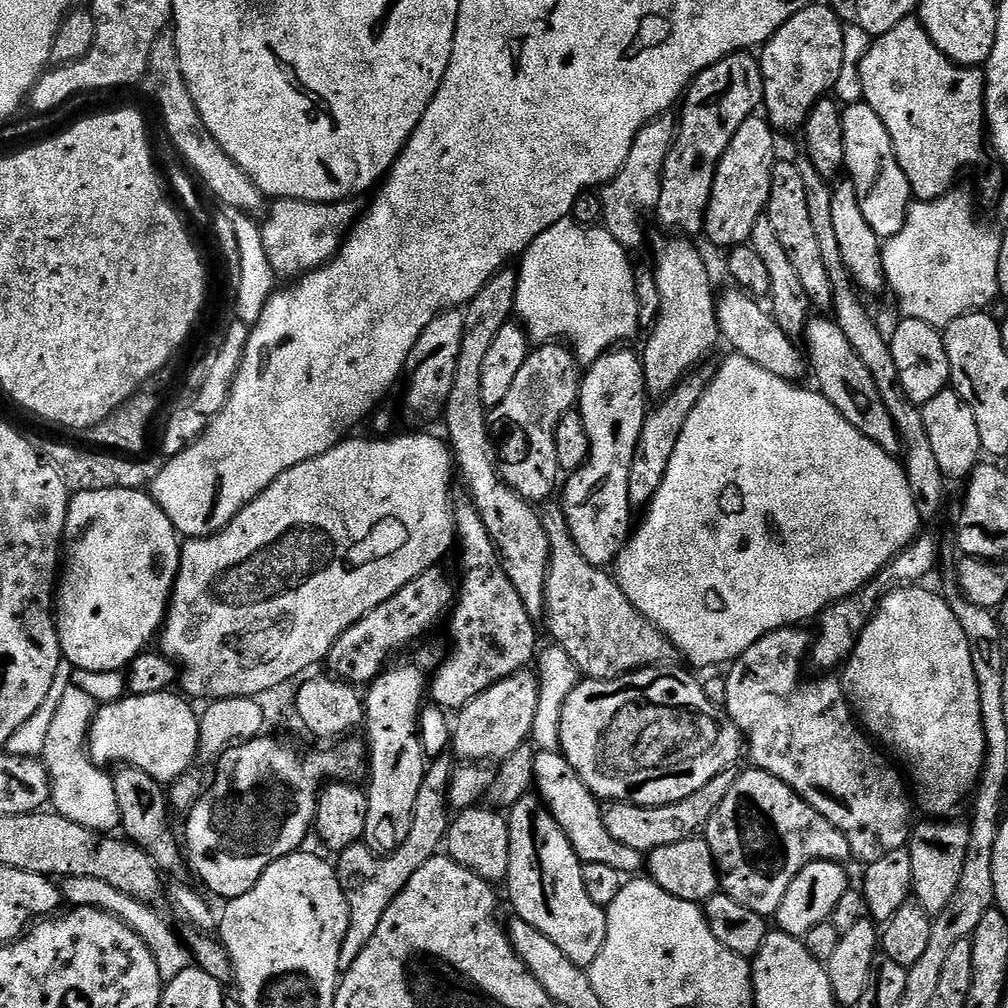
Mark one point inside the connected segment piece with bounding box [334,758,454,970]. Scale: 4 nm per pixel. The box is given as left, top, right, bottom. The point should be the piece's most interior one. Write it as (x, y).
(371, 881)

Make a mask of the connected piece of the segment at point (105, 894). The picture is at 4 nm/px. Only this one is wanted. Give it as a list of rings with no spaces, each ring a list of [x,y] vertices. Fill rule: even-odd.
[[[63,877],[60,882],[61,897],[71,907],[96,908],[112,913],[126,922],[131,929],[147,942],[147,948],[154,954],[159,974],[167,982],[188,968],[192,962],[191,951],[180,940],[167,920],[154,909],[153,905],[138,900],[116,888],[107,881],[94,877]]]

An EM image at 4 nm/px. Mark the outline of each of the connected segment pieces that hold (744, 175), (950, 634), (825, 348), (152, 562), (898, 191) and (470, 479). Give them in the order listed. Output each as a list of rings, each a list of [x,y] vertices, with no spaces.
[[[757,114],[746,118],[742,126],[738,126],[738,134],[730,138],[730,146],[726,146],[726,152],[718,162],[718,170],[714,174],[714,190],[710,194],[708,213],[704,219],[703,235],[708,236],[712,244],[717,244],[723,250],[731,250],[747,245],[754,234],[754,222],[758,222],[760,216],[765,215],[770,198],[770,178],[772,167],[778,163],[776,156],[777,133],[763,115]]]
[[[897,586],[885,595],[880,601],[875,616],[868,621],[862,634],[856,643],[856,649],[848,657],[843,665],[842,683],[844,693],[848,695],[848,703],[852,705],[852,711],[858,717],[859,723],[889,753],[893,752],[902,763],[908,767],[907,775],[910,777],[910,788],[914,793],[915,803],[925,812],[928,818],[948,818],[960,803],[967,801],[975,793],[976,785],[980,782],[980,771],[984,765],[984,755],[986,754],[986,738],[982,734],[982,710],[978,702],[978,682],[974,678],[974,662],[970,662],[970,646],[966,646],[966,634],[962,634],[962,626],[958,626],[958,618],[950,610],[950,606],[944,600],[943,595],[927,592],[924,586]]]
[[[813,315],[804,327],[802,337],[810,376],[816,379],[815,387],[830,402],[830,406],[834,406],[834,410],[838,410],[838,414],[842,414],[842,418],[854,426],[854,430],[862,430],[870,442],[899,457],[902,452],[900,435],[894,426],[894,418],[890,418],[890,410],[886,410],[886,402],[882,402],[882,394],[878,394],[878,386],[874,386],[874,378],[870,378],[870,370],[866,370],[862,358],[854,354],[854,346],[850,346],[835,319],[828,317],[827,320],[824,316],[827,315]]]
[[[98,489],[75,493],[68,502],[68,517],[64,527],[64,543],[62,545],[62,575],[58,580],[58,591],[54,597],[54,615],[60,654],[65,660],[72,663],[73,669],[81,668],[91,672],[118,672],[127,669],[135,656],[149,647],[148,644],[157,639],[158,633],[163,629],[164,617],[168,615],[168,601],[172,598],[172,587],[176,585],[176,575],[180,569],[181,537],[170,518],[158,506],[147,491],[134,489]]]
[[[866,103],[847,105],[841,114],[842,141],[845,150],[843,171],[847,179],[854,182],[854,191],[858,194],[858,207],[866,217],[870,230],[878,234],[881,242],[894,238],[908,217],[908,210],[914,197],[902,166],[894,154],[894,142],[890,142],[890,133],[882,126],[882,118],[870,110]]]
[[[505,266],[478,290],[478,294],[463,309],[464,329],[458,350],[458,370],[454,370],[454,386],[442,409],[442,417],[448,423],[447,443],[450,445],[458,472],[468,483],[470,502],[478,510],[490,538],[500,554],[500,566],[506,578],[518,590],[522,606],[526,606],[529,616],[536,618],[544,612],[546,602],[546,578],[550,562],[550,538],[546,526],[542,526],[542,515],[536,512],[529,501],[524,500],[500,476],[494,459],[494,436],[488,433],[490,420],[486,415],[484,402],[484,382],[486,364],[484,359],[493,355],[500,339],[500,331],[513,319],[516,310],[516,291],[521,277]]]

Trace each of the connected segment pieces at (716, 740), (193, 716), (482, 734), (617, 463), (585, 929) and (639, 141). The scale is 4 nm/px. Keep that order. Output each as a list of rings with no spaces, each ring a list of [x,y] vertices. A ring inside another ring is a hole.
[[[653,666],[650,668],[639,668],[637,672],[629,672],[627,676],[620,676],[616,680],[590,680],[581,679],[576,688],[566,698],[561,710],[560,749],[562,755],[578,770],[578,778],[587,786],[596,799],[601,802],[627,802],[629,804],[640,804],[643,808],[661,808],[667,804],[677,804],[686,798],[690,798],[696,792],[704,791],[714,778],[718,778],[723,772],[729,771],[742,760],[742,753],[746,748],[746,741],[738,726],[728,719],[728,713],[724,708],[715,708],[706,698],[704,685],[698,679],[695,680],[689,669],[668,668],[669,666]]]
[[[174,693],[128,694],[123,700],[97,707],[88,732],[88,753],[93,762],[99,766],[129,764],[161,782],[179,780],[198,760],[200,716],[183,695]]]
[[[532,670],[515,672],[510,678],[490,686],[478,698],[474,698],[465,708],[459,709],[454,716],[454,727],[450,732],[450,748],[456,751],[464,762],[501,762],[507,759],[514,750],[522,746],[532,735],[534,718],[538,711],[540,682],[537,673]]]
[[[620,346],[605,352],[587,365],[583,373],[578,411],[590,438],[590,454],[586,463],[562,484],[562,507],[570,534],[582,558],[603,569],[615,565],[630,539],[630,466],[634,462],[644,418],[650,411],[650,400],[644,390],[644,361],[637,353],[635,356],[626,349]]]
[[[536,794],[522,797],[507,813],[507,818],[510,866],[506,887],[512,899],[512,912],[550,938],[570,962],[585,970],[591,968],[606,942],[608,913],[586,894],[586,882],[582,882],[584,864],[570,838],[566,838],[552,811]]]
[[[671,115],[657,116],[655,120],[641,128],[638,138],[634,138],[634,146],[630,146],[630,158],[626,158],[626,166],[618,170],[609,184],[599,189],[600,216],[602,227],[609,232],[626,250],[640,248],[644,244],[644,215],[651,213],[656,207],[662,182],[664,181],[664,163],[666,154],[676,139],[677,121]]]

